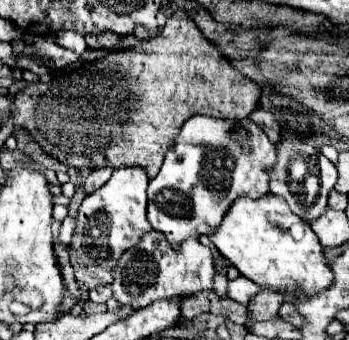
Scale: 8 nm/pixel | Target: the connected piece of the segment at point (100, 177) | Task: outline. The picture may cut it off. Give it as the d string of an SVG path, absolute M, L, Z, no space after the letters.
M99 167L99 169L93 169L93 171L89 173L89 177L85 179L85 183L83 183L85 193L93 193L93 191L97 191L101 185L105 185L107 179L111 177L111 173L113 173L111 167Z

